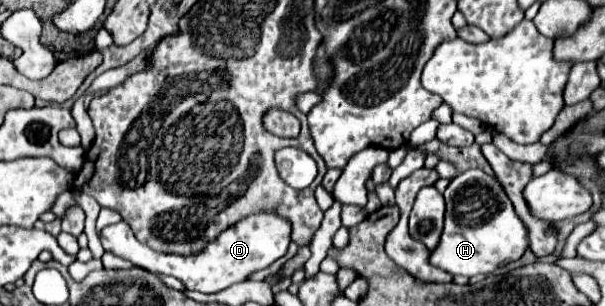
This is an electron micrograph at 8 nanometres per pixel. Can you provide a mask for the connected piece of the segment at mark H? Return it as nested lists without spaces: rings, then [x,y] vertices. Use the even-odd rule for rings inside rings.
[[[480,169],[456,175],[444,191],[446,217],[440,243],[430,251],[430,265],[450,275],[490,275],[498,267],[516,261],[528,247],[528,229],[514,213],[510,199],[496,177]]]

